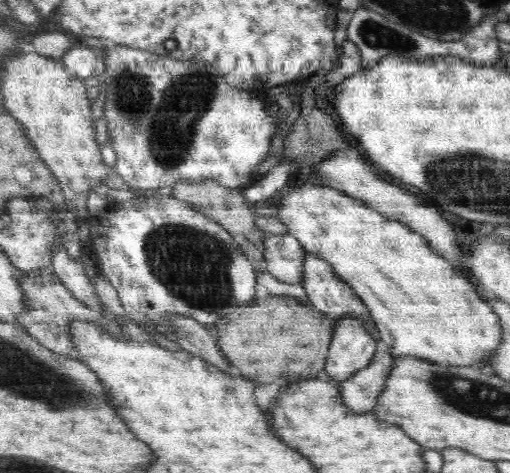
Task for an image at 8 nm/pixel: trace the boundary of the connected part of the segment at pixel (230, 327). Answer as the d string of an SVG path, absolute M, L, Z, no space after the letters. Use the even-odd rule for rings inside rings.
M267 297L267 301L239 304L219 323L209 324L220 351L237 374L256 385L299 382L323 375L333 327L324 312L297 303L295 298ZM297 343L297 345L291 345Z

